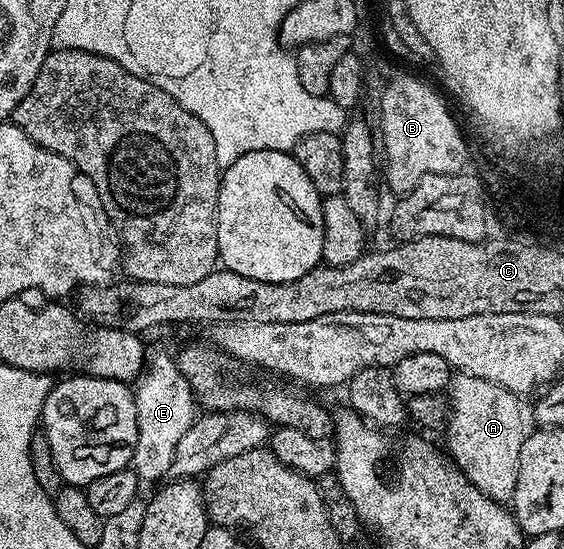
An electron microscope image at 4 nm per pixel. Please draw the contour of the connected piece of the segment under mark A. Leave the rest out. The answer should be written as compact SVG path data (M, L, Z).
M457 375L450 384L450 415L446 425L448 432L447 455L451 463L459 468L460 473L469 480L482 494L507 505L514 494L514 486L518 482L518 458L522 454L522 442L526 435L524 428L524 412L520 409L521 397L517 393L506 390L494 382L486 382L477 376Z

